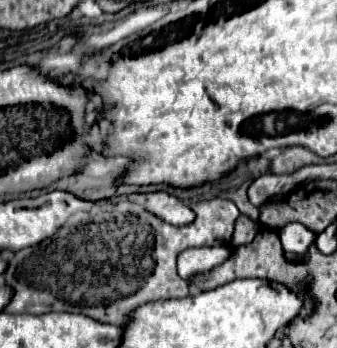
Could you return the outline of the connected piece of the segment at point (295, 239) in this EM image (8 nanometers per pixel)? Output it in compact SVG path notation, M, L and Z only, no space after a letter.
M298 222L286 224L286 228L278 230L278 236L282 240L282 248L286 252L294 252L294 254L306 254L308 248L316 240L316 234Z

